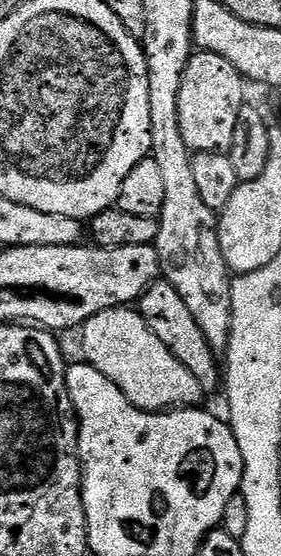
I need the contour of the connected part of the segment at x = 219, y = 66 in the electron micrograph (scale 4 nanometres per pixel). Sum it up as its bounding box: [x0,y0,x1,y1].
[178,51,246,154]

